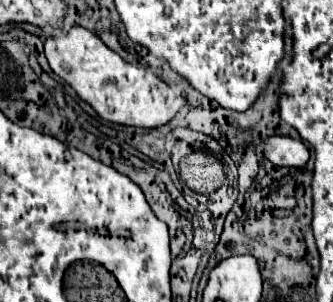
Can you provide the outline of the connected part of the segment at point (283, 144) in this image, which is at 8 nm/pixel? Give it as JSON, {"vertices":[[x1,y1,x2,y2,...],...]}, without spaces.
{"vertices":[[267,137,262,141,263,153,278,167,304,167,310,153,300,139,290,137]]}

